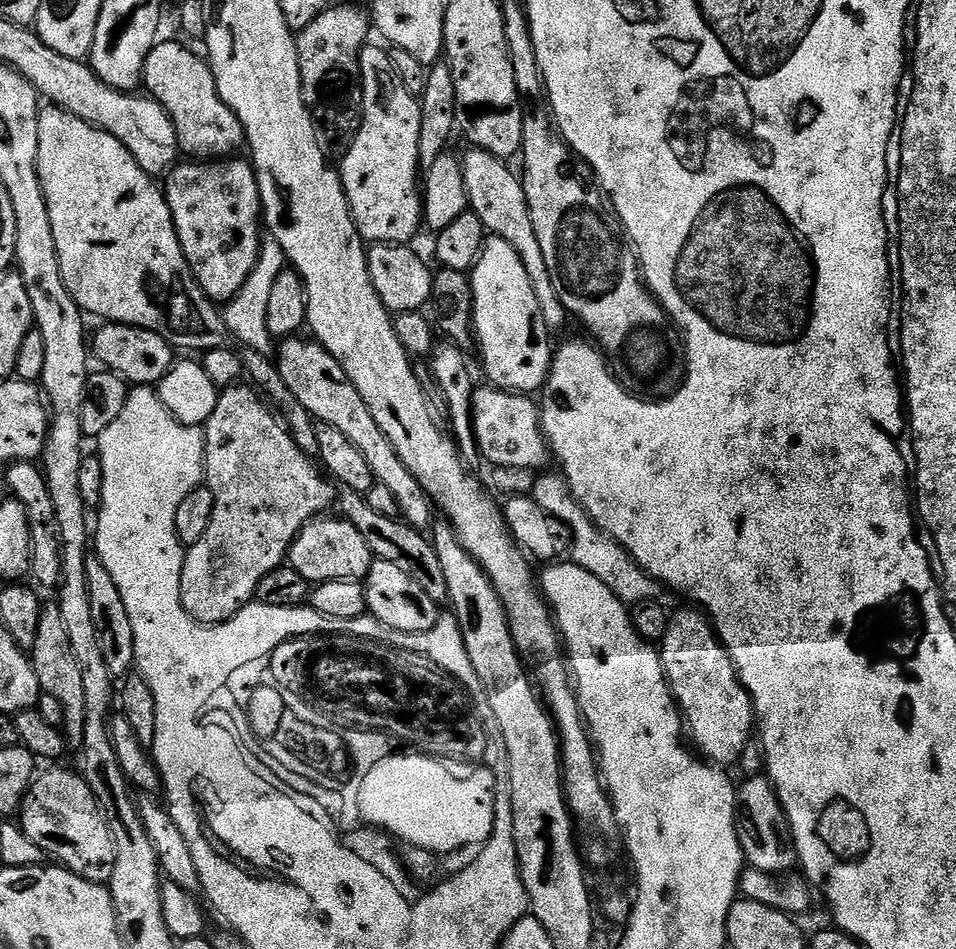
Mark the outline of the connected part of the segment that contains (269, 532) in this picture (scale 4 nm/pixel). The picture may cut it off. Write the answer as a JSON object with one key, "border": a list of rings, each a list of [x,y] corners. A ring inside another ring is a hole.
{"border":[[[233,386],[231,388],[225,388],[219,393],[217,406],[214,407],[214,412],[211,414],[208,422],[203,425],[204,484],[210,490],[210,494],[214,500],[214,514],[210,518],[210,526],[206,526],[206,534],[202,534],[202,538],[198,538],[198,542],[194,542],[187,551],[185,551],[188,552],[185,556],[183,553],[182,563],[178,568],[178,583],[180,585],[182,606],[186,610],[186,614],[190,614],[195,618],[197,624],[205,626],[221,624],[227,620],[232,620],[247,604],[253,603],[256,591],[258,590],[258,582],[262,582],[262,578],[266,578],[266,574],[270,574],[276,568],[281,567],[281,565],[289,559],[292,543],[296,540],[296,535],[301,532],[304,525],[312,523],[312,521],[317,519],[321,514],[327,513],[324,511],[326,511],[331,504],[333,507],[334,504],[334,496],[332,500],[333,485],[325,479],[321,469],[317,467],[313,459],[307,456],[307,454],[295,444],[291,433],[278,419],[277,413],[273,411],[251,387],[248,387],[249,389],[240,387],[241,386]]]}

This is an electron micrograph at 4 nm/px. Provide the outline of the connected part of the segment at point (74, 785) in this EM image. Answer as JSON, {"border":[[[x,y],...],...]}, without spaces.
{"border":[[[52,766],[49,772],[41,771],[28,787],[24,795],[24,803],[20,806],[18,823],[20,828],[49,857],[57,856],[59,863],[69,868],[74,874],[86,878],[95,884],[107,885],[114,874],[114,858],[116,847],[110,834],[110,826],[104,820],[104,814],[96,804],[94,794],[88,789],[87,782],[79,771],[71,772],[64,766]]]}

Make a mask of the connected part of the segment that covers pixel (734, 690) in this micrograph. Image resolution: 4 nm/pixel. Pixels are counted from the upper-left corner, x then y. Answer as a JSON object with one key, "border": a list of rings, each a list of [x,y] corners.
{"border":[[[692,606],[685,612],[673,611],[658,651],[691,747],[713,766],[735,765],[746,742],[753,739],[756,712],[707,615]]]}

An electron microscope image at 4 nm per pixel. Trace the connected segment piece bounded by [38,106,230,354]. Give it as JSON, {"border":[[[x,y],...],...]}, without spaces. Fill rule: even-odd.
{"border":[[[41,107],[38,118],[38,174],[46,206],[50,210],[58,270],[70,298],[74,298],[81,312],[89,317],[101,316],[104,322],[129,324],[132,328],[157,332],[173,349],[185,348],[188,354],[203,354],[229,343],[230,335],[221,309],[192,278],[163,187],[148,176],[138,162],[134,162],[134,154],[130,154],[114,134],[106,134],[106,130],[98,130],[82,122],[82,118],[64,108]],[[151,280],[160,291],[161,304],[155,304],[148,293]]]}

